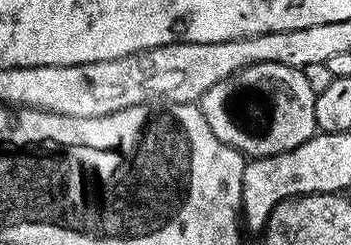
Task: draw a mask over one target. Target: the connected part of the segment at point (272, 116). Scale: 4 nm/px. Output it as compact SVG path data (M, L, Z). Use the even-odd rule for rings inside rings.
M251 64L227 76L227 80L219 80L215 88L207 88L199 105L211 132L215 132L215 136L219 136L223 144L254 159L275 156L279 152L289 152L291 148L299 148L299 144L311 140L313 135L318 133L315 124L316 99L317 94L311 92L304 70L287 68L283 64Z

